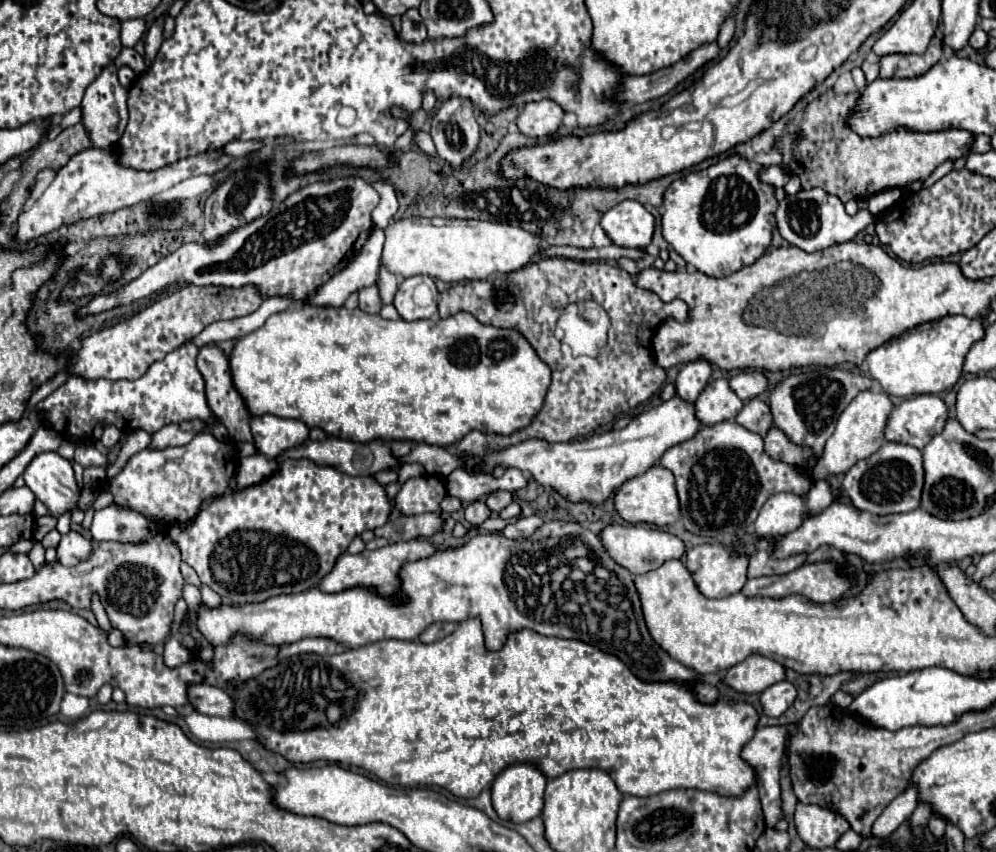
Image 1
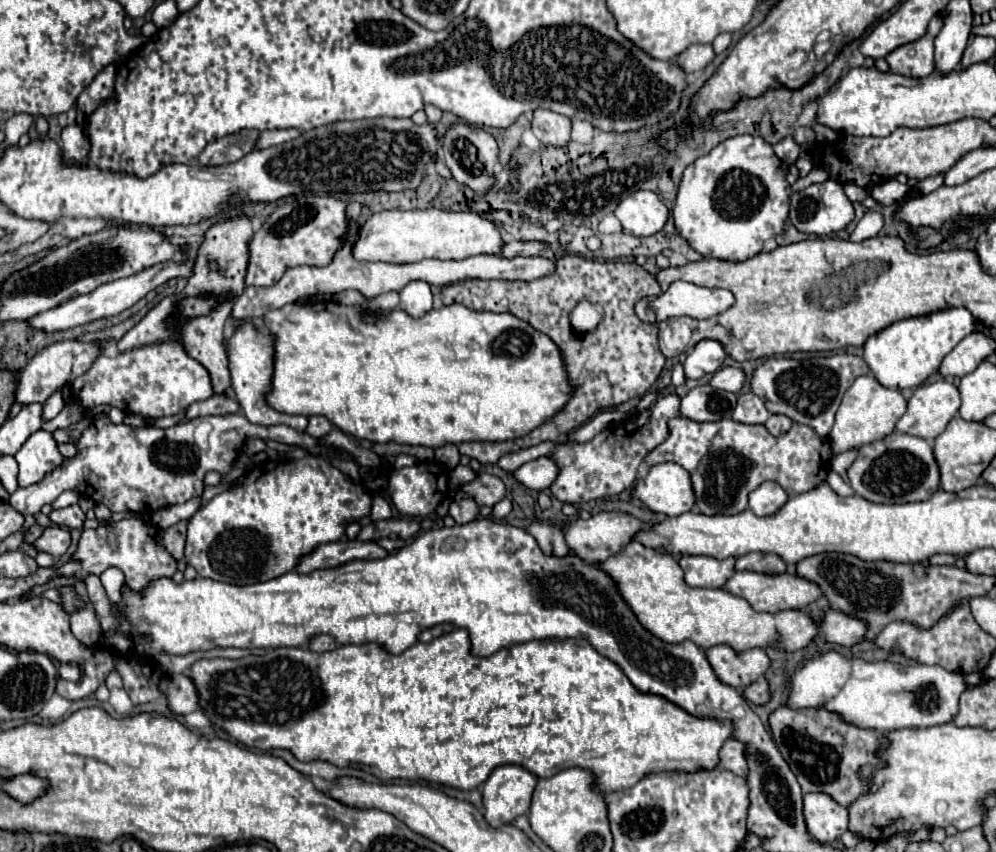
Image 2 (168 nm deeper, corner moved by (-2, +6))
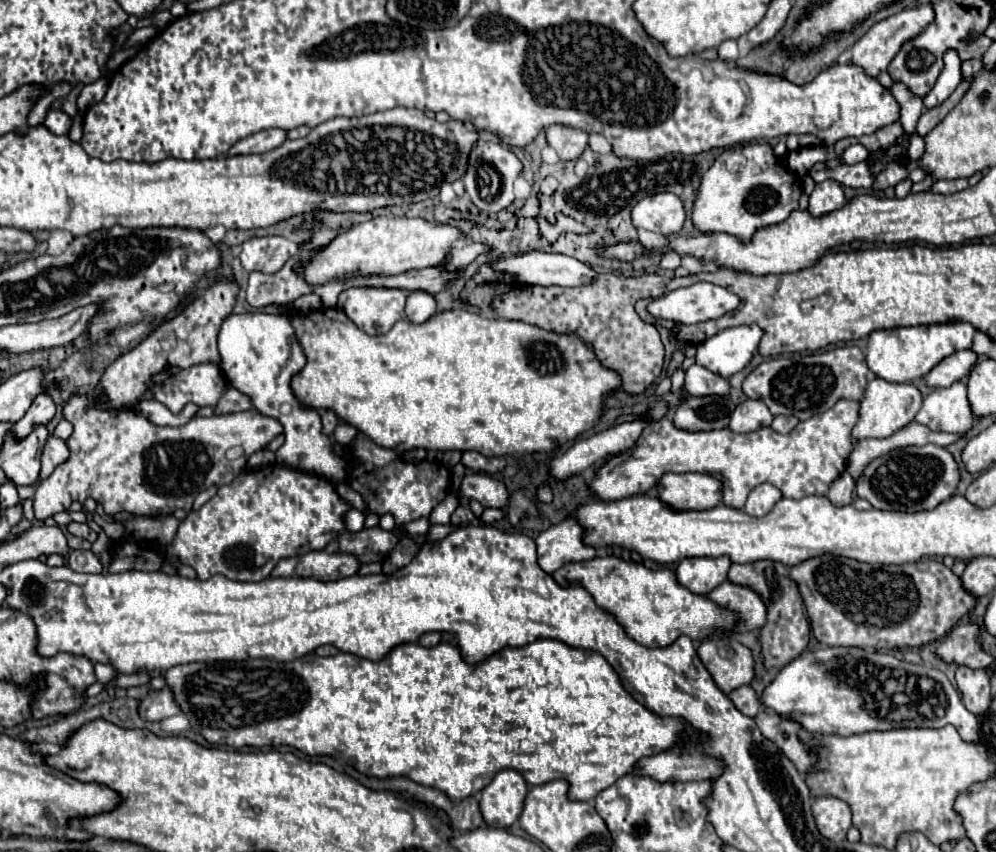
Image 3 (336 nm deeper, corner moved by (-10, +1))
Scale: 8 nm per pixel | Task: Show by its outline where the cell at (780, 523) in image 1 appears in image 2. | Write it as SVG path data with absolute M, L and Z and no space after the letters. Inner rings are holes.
M766 482L766 484L760 484L754 492L750 492L748 508L756 516L768 516L768 514L774 514L786 500L788 500L788 494L782 490L780 484Z

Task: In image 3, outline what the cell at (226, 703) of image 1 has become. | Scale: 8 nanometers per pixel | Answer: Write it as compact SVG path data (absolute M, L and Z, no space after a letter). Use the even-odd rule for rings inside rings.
M168 685L160 691L150 691L148 697L142 699L138 711L140 711L140 717L146 721L162 721L162 719L182 713L182 709L176 703L174 693L170 691Z

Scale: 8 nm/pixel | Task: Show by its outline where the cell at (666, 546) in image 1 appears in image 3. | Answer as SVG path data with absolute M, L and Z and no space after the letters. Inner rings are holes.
M566 519L536 537L538 545L538 565L546 573L554 573L570 561L590 561L598 555L598 549L582 541L584 527L578 519Z

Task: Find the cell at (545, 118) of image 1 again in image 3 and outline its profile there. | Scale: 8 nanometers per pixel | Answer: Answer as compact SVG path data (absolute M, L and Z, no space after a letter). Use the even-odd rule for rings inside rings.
M550 125L546 129L546 139L548 145L556 149L558 157L568 161L568 159L578 159L582 155L588 143L588 133L568 125Z

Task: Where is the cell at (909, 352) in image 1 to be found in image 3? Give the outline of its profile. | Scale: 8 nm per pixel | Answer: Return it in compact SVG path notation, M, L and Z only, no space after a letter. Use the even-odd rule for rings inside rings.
M938 323L938 325L920 325L920 327L896 327L888 331L874 331L868 337L866 361L868 367L890 383L912 383L932 371L948 355L970 349L976 329L970 323Z

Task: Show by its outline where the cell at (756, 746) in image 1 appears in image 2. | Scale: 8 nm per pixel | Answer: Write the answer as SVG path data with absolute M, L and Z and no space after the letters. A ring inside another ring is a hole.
M726 740L726 744L722 744L722 752L718 752L720 768L726 768L738 776L746 776L746 756L744 756L744 746L738 740Z

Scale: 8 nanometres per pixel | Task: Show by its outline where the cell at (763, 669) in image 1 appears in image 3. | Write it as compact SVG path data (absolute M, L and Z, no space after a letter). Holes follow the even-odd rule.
M708 639L698 645L698 655L724 693L732 693L754 679L752 651L736 639Z

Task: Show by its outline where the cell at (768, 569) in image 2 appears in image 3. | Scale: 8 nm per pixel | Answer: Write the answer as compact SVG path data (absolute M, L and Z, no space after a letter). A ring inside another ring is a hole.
M754 561L746 565L734 563L728 571L728 579L732 583L754 589L756 593L760 593L760 597L768 605L768 623L762 627L762 635L760 635L762 657L764 657L766 669L782 669L790 661L798 659L808 645L810 629L802 613L802 597L800 597L798 585L790 577L790 569L776 561Z

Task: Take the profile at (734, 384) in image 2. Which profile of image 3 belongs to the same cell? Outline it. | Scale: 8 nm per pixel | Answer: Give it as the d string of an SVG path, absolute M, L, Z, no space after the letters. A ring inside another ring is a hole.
M692 365L686 371L686 383L684 383L684 391L692 397L706 397L706 395L730 395L730 381L724 377L718 377L716 373L700 367L700 365Z

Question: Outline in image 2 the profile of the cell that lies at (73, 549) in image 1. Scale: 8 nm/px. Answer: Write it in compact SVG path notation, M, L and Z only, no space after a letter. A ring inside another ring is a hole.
M56 524L48 526L32 546L38 552L48 552L54 558L60 558L70 546L70 532L68 532L68 528L62 528Z

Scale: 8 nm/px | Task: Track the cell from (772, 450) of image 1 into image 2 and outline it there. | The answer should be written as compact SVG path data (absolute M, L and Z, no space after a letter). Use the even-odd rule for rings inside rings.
M772 414L772 416L766 420L766 424L764 424L764 426L768 428L768 432L770 432L770 434L780 436L780 434L784 434L784 432L788 432L788 430L790 430L792 420L790 420L788 416L782 416L782 414Z

